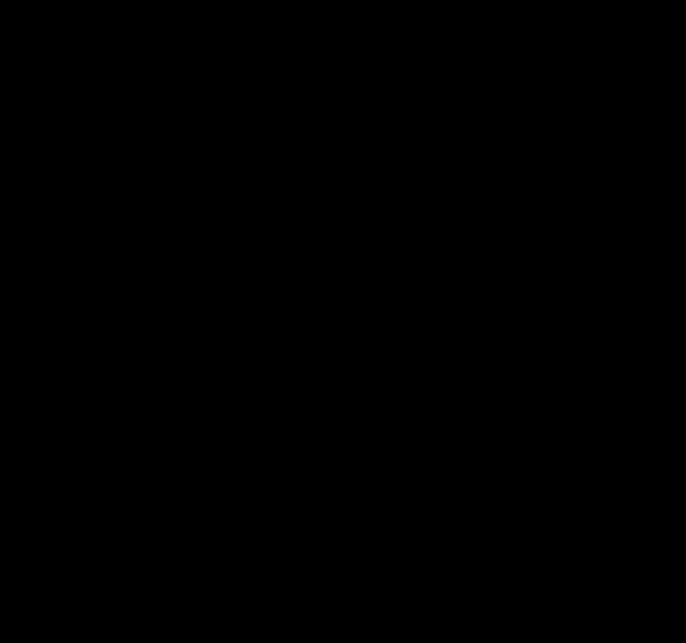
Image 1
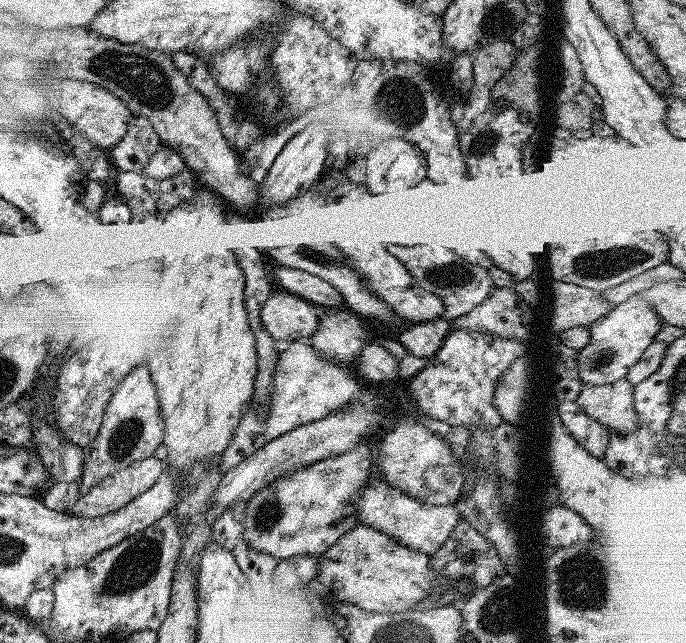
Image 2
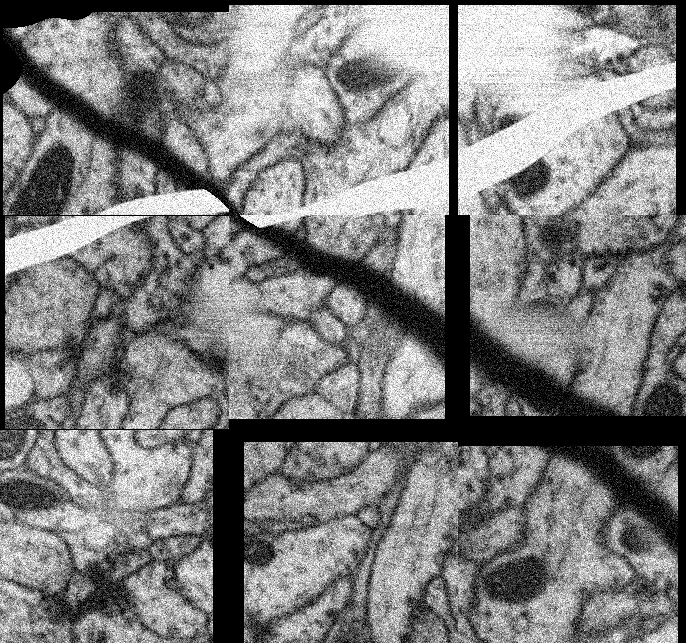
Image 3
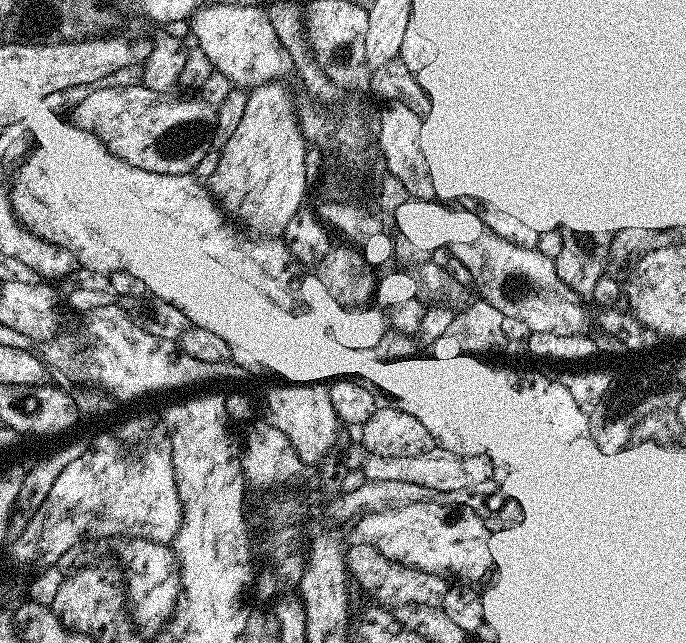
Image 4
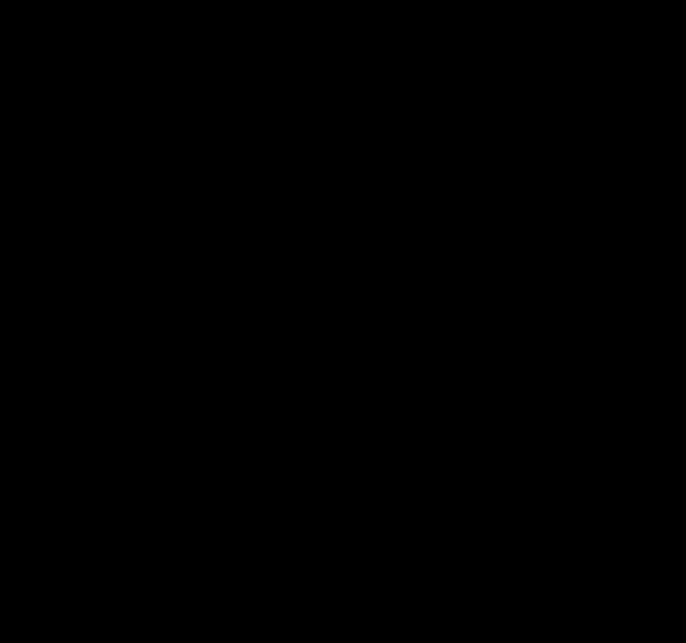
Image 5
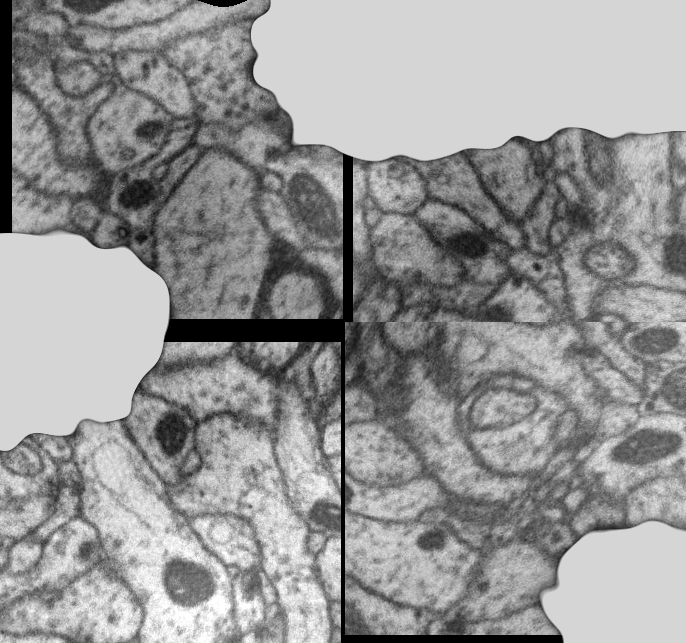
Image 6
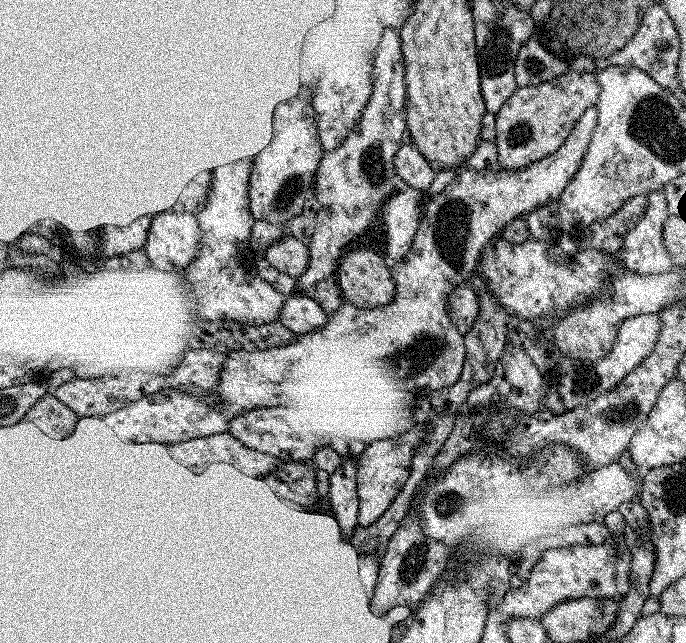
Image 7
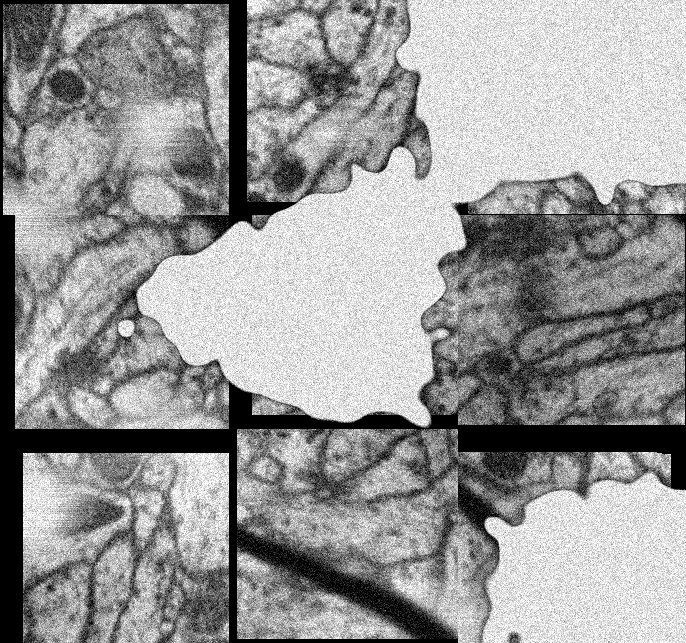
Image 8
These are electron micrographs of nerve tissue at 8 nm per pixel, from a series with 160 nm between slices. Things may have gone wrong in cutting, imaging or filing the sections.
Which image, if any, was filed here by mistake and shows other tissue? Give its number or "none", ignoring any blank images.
none

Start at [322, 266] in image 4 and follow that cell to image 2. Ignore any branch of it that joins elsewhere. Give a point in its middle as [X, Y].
[288, 317]

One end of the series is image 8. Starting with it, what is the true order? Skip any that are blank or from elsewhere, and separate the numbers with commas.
8, 7, 4, 3, 6, 2

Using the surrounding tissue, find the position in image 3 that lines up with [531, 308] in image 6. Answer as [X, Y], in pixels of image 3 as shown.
[191, 295]

